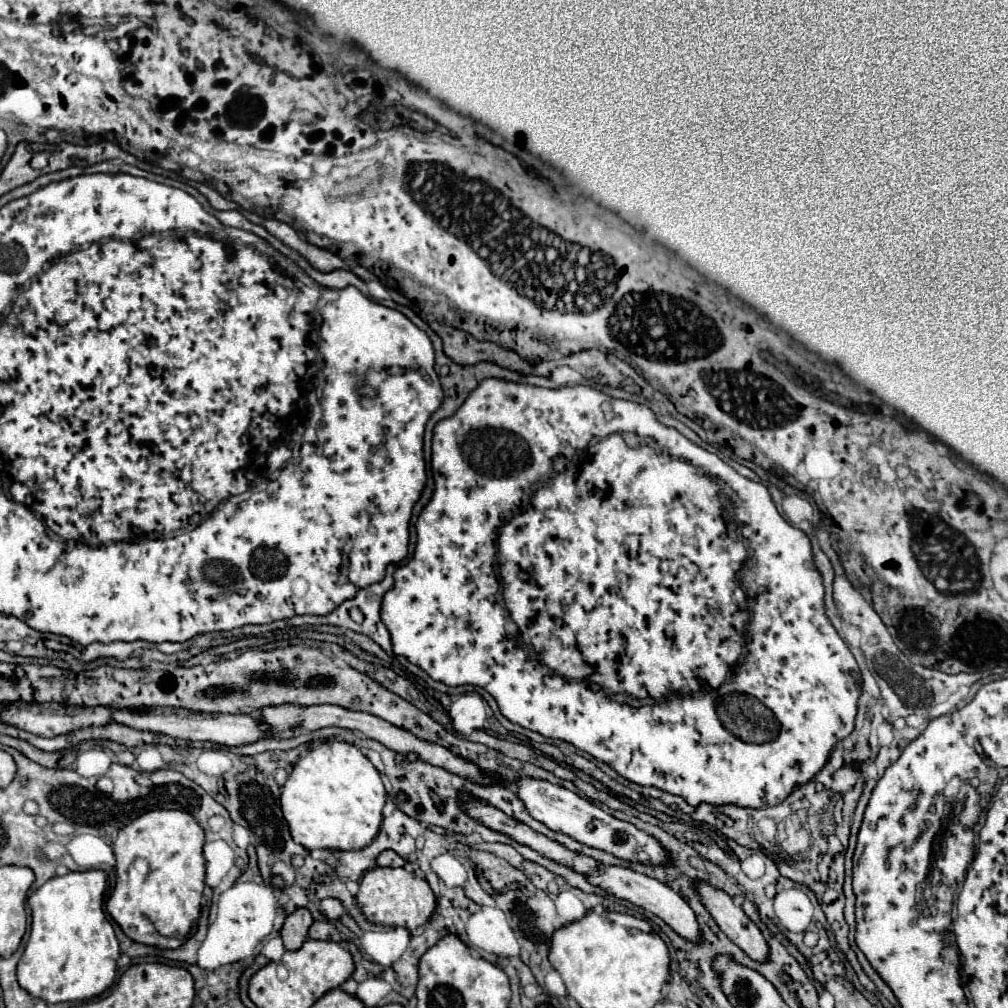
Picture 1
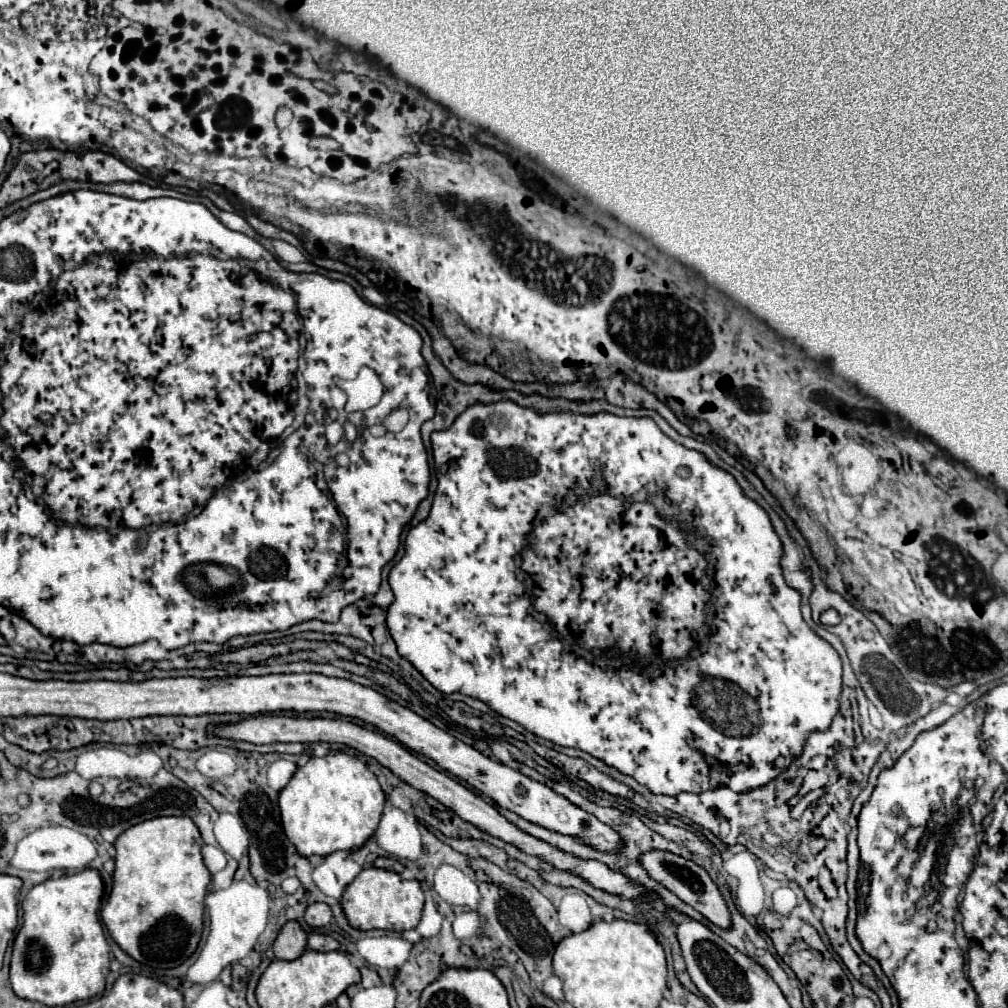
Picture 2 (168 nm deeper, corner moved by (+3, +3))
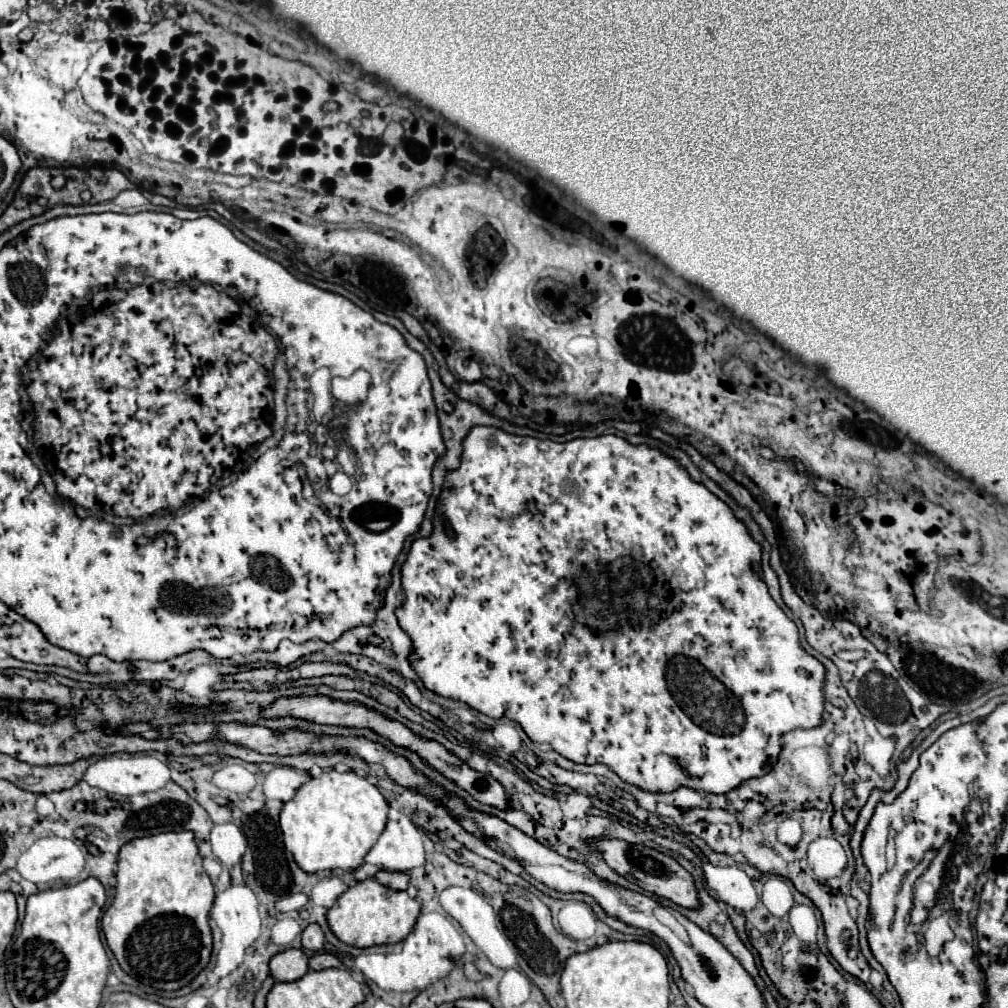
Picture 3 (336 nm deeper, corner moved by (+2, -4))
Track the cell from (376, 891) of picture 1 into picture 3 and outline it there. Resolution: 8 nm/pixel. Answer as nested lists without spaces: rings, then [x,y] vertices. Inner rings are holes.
[[[367,878],[347,888],[337,898],[337,902],[327,910],[327,924],[341,942],[355,948],[369,948],[375,944],[395,944],[405,940],[415,926],[419,910],[419,902],[409,898],[407,892],[391,890],[375,882],[375,878]]]

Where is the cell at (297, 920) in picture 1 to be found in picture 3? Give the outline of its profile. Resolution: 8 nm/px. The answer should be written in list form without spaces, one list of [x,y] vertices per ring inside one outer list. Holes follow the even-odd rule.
[[[289,948],[271,958],[271,976],[275,982],[295,982],[309,970],[309,958],[303,950]]]

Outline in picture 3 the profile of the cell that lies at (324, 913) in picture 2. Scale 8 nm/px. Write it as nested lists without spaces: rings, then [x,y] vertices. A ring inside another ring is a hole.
[[[309,924],[305,930],[303,930],[303,938],[301,938],[301,944],[305,950],[313,950],[313,952],[319,952],[325,944],[325,936],[319,928],[319,924]]]

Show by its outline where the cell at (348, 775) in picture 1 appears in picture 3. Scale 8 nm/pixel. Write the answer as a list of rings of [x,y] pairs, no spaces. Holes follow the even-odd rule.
[[[323,772],[319,778],[311,778],[305,782],[293,800],[285,802],[281,810],[281,830],[283,830],[283,842],[285,848],[293,854],[299,868],[307,874],[315,874],[319,870],[357,870],[363,864],[365,854],[371,850],[371,846],[381,836],[385,824],[387,824],[387,802],[381,796],[381,792],[369,784],[365,778],[353,774],[353,772]]]

